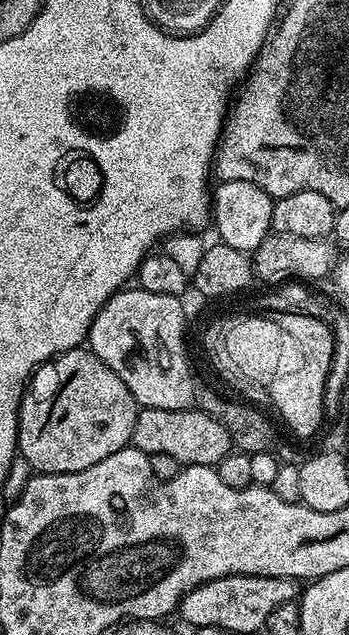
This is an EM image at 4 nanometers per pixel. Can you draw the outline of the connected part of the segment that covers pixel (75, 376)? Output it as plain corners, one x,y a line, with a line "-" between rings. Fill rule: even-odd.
86,346
74,347
56,355
51,362
40,365
31,376
19,406
18,454
29,461
31,470
35,473
64,475
89,469
97,465
97,461
105,461
105,457
130,444
133,425
140,410
125,381
121,381
121,377
117,377
117,373
113,373
113,369
109,369
101,357
94,355

